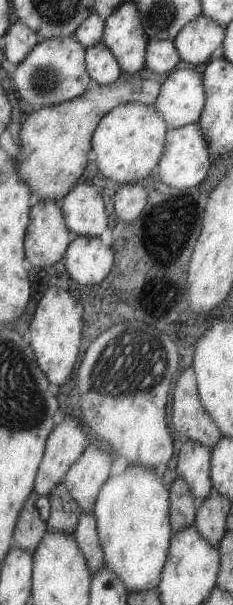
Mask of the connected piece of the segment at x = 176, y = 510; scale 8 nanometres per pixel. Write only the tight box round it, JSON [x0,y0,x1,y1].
[169,476,198,532]

